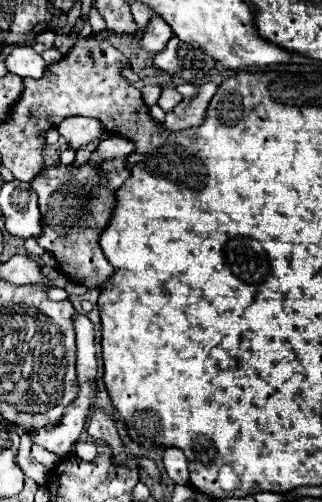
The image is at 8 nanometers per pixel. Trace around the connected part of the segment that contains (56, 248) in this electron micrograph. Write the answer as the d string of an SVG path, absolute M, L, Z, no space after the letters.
M82 164L82 166L48 166L30 180L32 188L38 194L38 204L42 212L44 232L38 244L56 256L58 268L70 278L86 288L100 288L112 274L114 268L106 260L100 250L98 238L110 220L102 220L102 216L110 216L116 204L116 192L100 182L100 164Z

